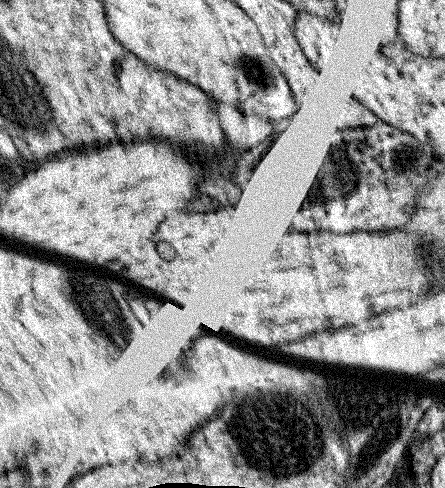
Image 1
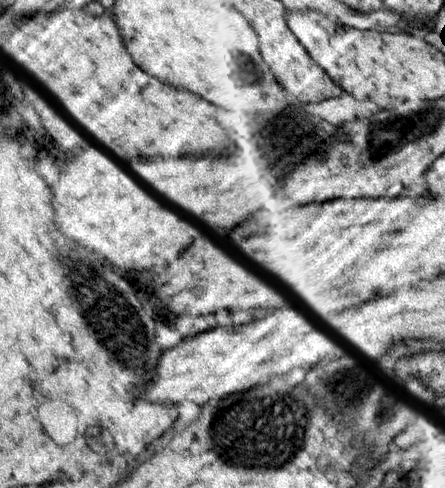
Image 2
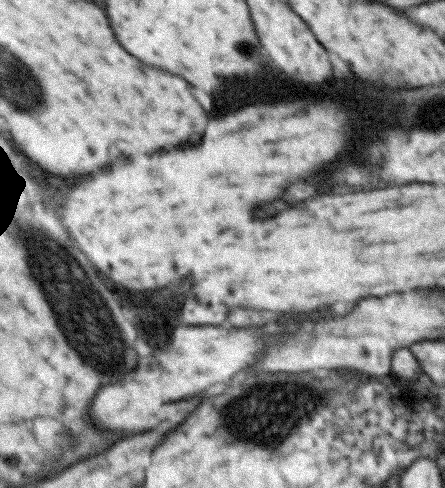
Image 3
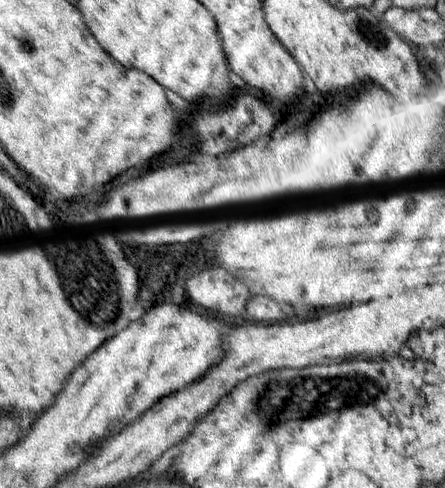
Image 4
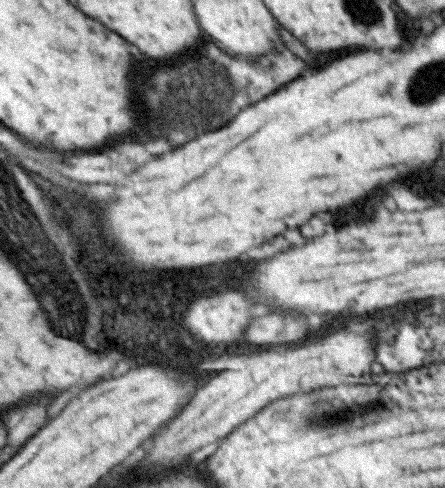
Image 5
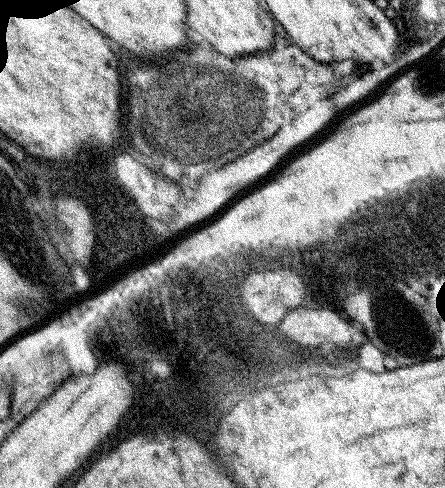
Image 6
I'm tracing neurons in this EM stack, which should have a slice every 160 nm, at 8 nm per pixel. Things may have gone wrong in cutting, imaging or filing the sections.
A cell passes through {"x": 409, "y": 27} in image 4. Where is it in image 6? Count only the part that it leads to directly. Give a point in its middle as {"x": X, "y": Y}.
{"x": 440, "y": 3}

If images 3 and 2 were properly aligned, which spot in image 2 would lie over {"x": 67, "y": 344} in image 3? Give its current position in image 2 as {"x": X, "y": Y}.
{"x": 76, "y": 334}

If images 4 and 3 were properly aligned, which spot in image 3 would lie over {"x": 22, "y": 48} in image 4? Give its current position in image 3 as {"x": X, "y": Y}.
{"x": 28, "y": 42}

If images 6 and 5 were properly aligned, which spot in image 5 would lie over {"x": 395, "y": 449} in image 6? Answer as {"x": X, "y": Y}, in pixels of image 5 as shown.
{"x": 405, "y": 464}

